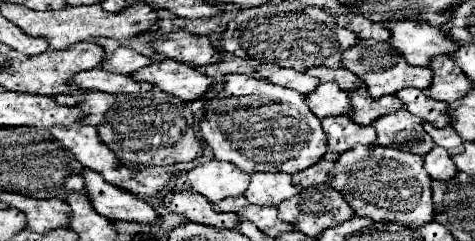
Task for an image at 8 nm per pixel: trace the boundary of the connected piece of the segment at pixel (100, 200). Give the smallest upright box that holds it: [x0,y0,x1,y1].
[84,169,158,225]

